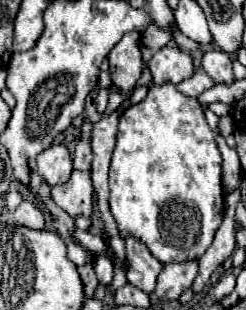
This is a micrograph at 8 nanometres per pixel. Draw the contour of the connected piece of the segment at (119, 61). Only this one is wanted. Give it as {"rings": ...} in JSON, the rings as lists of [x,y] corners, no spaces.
{"rings":[[[129,32],[113,46],[113,50],[107,56],[113,84],[117,84],[121,92],[131,92],[141,76],[143,60],[139,52],[139,40],[139,32]]]}

